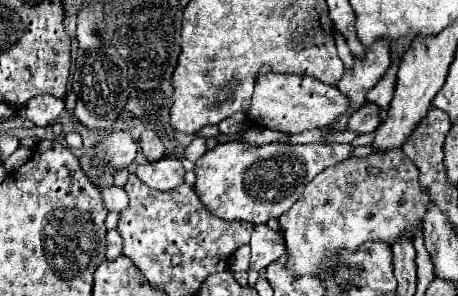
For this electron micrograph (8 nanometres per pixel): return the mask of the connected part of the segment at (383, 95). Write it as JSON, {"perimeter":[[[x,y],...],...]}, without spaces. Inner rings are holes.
{"perimeter":[[[394,63],[388,73],[378,81],[378,85],[374,89],[368,91],[368,101],[382,107],[382,109],[388,109],[390,101],[392,101],[392,91],[394,91],[394,83],[396,83],[396,69],[398,69],[398,63]]]}

